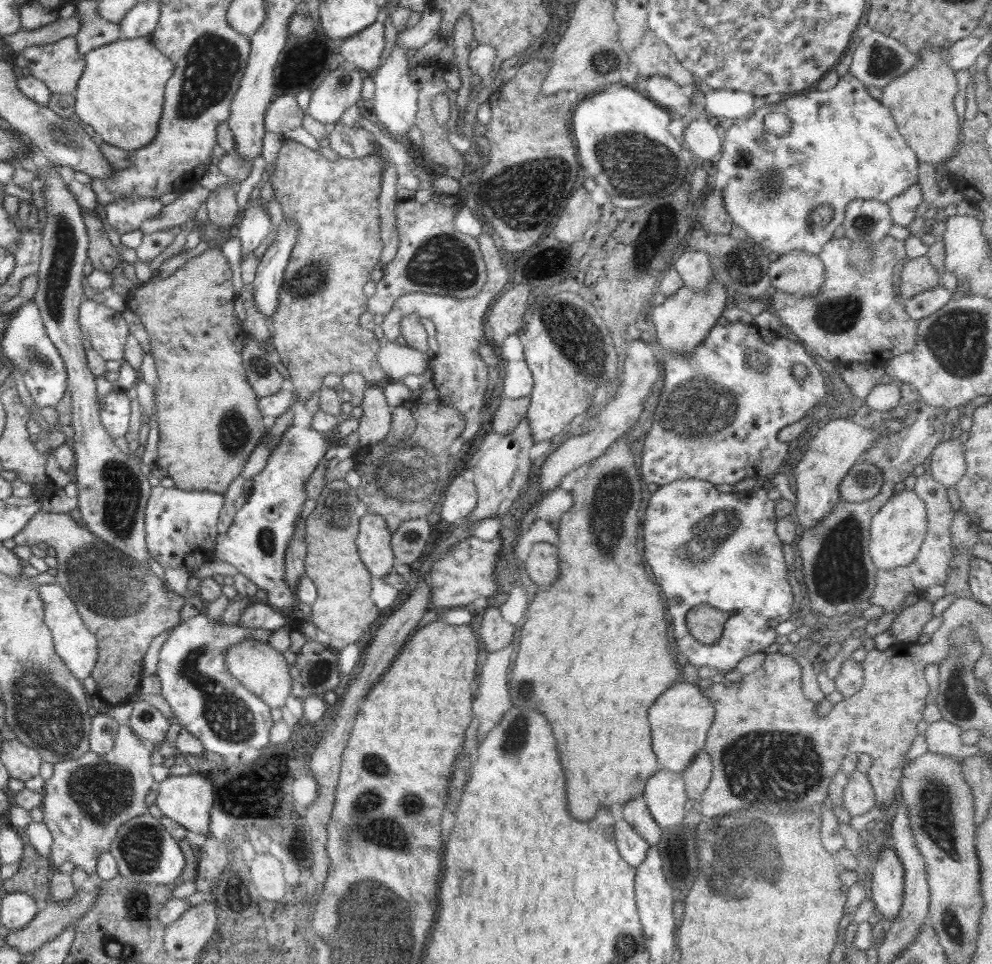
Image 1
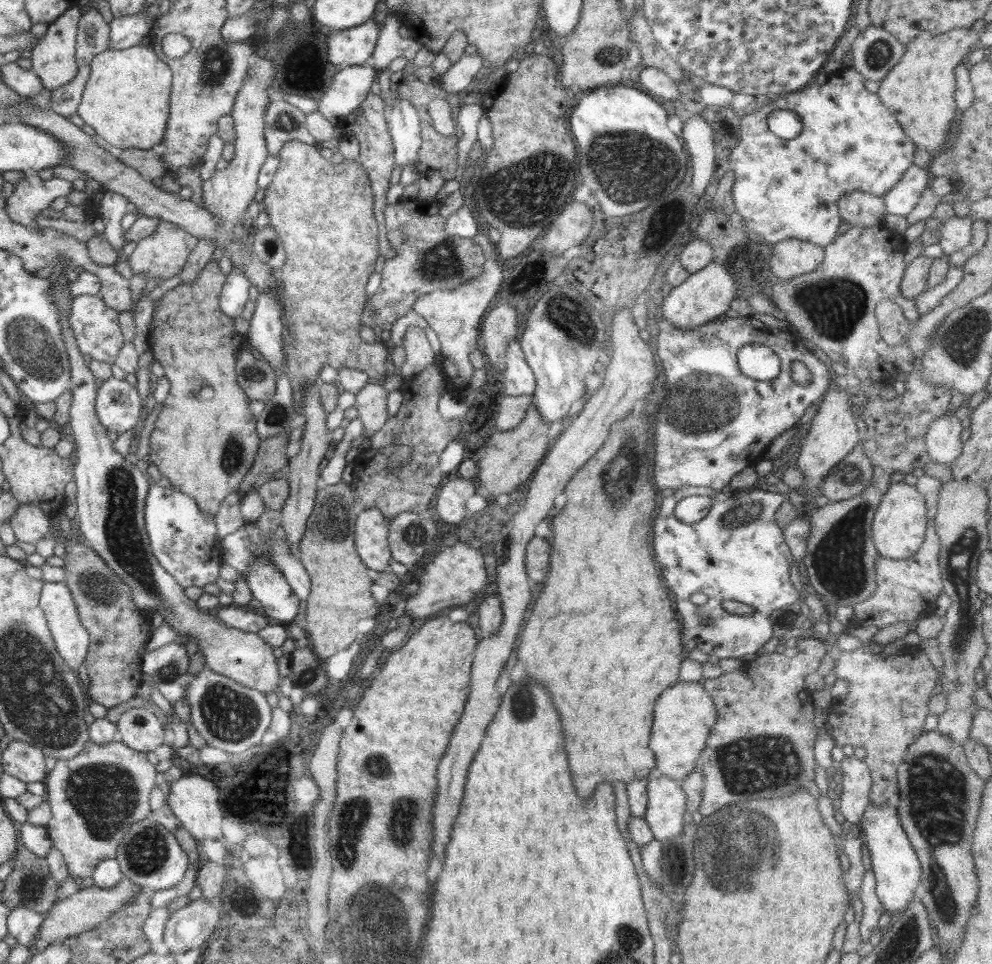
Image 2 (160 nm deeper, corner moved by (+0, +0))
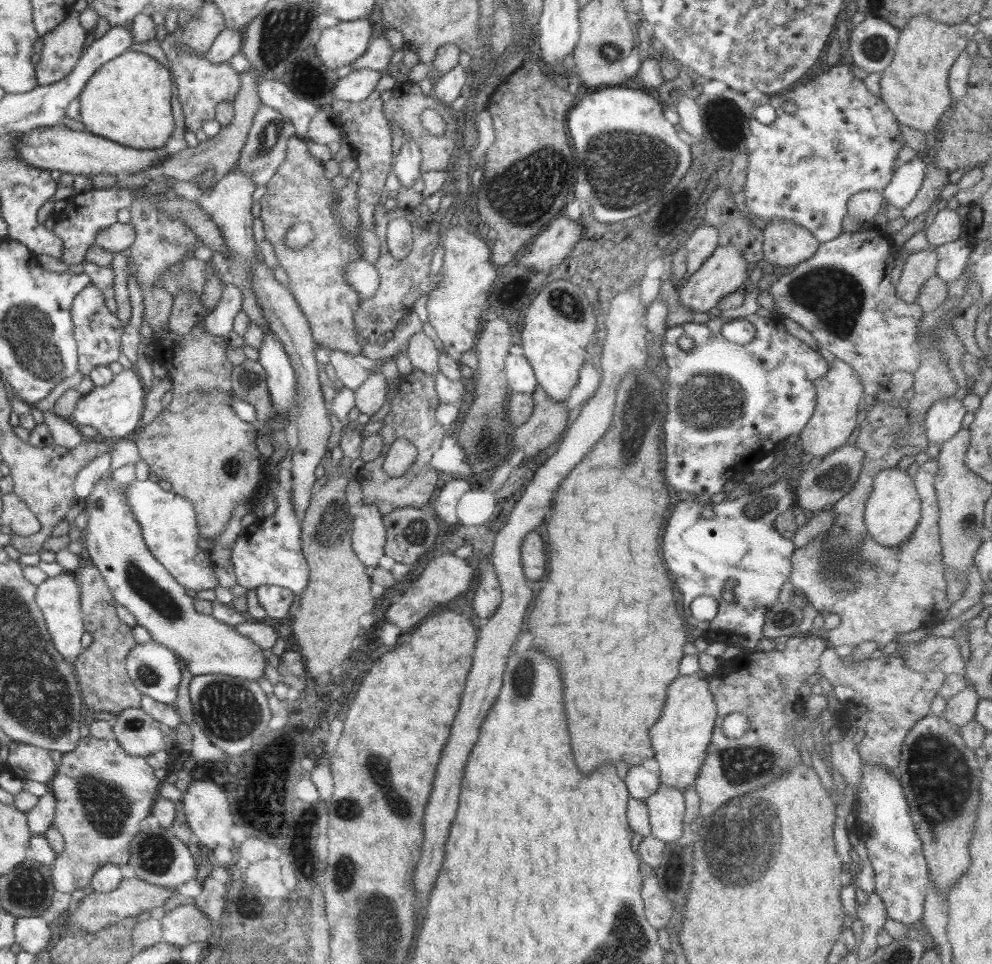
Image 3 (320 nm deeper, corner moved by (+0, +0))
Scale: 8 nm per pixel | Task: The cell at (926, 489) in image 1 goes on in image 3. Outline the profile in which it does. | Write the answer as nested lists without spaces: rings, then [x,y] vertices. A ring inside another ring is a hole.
[[[924,457],[913,481],[921,500],[921,517],[907,541],[892,548],[877,543],[871,536],[842,566],[841,572],[857,582],[855,589],[835,591],[823,581],[823,570],[829,568],[825,533],[814,537],[804,548],[795,549],[791,556],[789,581],[795,590],[804,594],[818,611],[840,615],[842,624],[828,632],[828,645],[858,647],[866,641],[876,641],[882,649],[895,642],[900,634],[928,628],[942,622],[952,603],[946,599],[945,564],[939,531],[939,504],[934,477],[939,469],[937,459]]]

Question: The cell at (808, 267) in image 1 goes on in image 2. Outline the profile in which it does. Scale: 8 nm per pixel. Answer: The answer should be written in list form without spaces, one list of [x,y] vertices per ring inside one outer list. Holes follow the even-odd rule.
[[[785,238],[771,245],[769,267],[776,277],[792,280],[815,271],[822,264],[825,250],[808,241]]]

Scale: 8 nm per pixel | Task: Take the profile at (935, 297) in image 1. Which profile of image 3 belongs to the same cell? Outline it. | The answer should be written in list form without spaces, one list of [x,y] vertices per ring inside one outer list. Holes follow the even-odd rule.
[[[958,238],[955,241],[936,246],[934,250],[938,255],[936,276],[942,278],[946,284],[958,280],[966,272],[971,253],[971,247],[967,242]]]

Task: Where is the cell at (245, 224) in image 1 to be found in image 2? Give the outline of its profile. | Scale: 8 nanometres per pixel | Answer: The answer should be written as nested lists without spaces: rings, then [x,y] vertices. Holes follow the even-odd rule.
[[[233,267],[227,276],[226,283],[219,294],[221,311],[230,318],[240,317],[248,299],[250,281],[246,279],[244,271],[240,267]]]

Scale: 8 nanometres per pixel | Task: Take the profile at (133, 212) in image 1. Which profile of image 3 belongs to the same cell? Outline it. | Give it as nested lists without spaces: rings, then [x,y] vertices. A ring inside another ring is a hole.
[[[116,186],[108,189],[97,189],[93,188],[92,190],[87,191],[86,193],[78,193],[70,200],[67,201],[67,206],[62,210],[62,212],[56,211],[56,214],[60,214],[60,220],[55,222],[53,233],[57,236],[62,242],[62,256],[61,260],[66,265],[78,265],[83,262],[85,259],[87,250],[95,244],[96,233],[99,229],[105,229],[107,226],[113,225],[117,219],[117,214],[120,210],[125,208],[130,208],[134,202],[134,198],[130,189],[120,189]]]

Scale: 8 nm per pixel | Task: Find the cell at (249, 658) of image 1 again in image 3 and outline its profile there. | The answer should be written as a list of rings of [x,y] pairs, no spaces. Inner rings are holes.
[[[109,473],[95,484],[93,493],[88,497],[88,533],[82,535],[86,561],[100,571],[117,604],[136,617],[136,625],[150,633],[152,642],[174,652],[180,662],[185,664],[188,673],[193,676],[224,674],[258,682],[258,678],[265,676],[267,658],[263,650],[254,641],[238,633],[234,626],[196,611],[195,599],[186,593],[186,588],[178,584],[148,550],[141,526],[134,518],[123,492],[126,485],[114,481]]]

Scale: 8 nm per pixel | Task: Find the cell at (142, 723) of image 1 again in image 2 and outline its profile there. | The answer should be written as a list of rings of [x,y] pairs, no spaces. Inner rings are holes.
[[[132,708],[116,722],[119,740],[130,749],[148,754],[163,746],[165,727],[151,710]]]

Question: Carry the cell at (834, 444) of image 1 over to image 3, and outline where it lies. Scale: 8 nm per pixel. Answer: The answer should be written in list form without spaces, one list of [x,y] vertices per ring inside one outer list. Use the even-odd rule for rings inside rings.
[[[835,359],[829,365],[825,377],[813,383],[817,394],[816,408],[808,424],[801,430],[799,440],[802,441],[803,453],[812,454],[816,461],[853,439],[858,426],[858,402],[864,397],[864,392],[854,370],[840,359]]]

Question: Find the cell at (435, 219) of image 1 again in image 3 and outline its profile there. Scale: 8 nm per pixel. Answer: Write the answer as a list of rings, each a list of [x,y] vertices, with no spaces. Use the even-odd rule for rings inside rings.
[[[392,203],[384,206],[379,205],[374,212],[374,220],[375,226],[380,229],[379,233],[381,234],[381,255],[373,264],[380,275],[379,291],[368,299],[361,299],[359,309],[353,318],[358,336],[363,336],[366,338],[366,342],[370,344],[376,343],[388,330],[393,331],[398,326],[399,320],[412,311],[414,302],[423,294],[429,294],[432,290],[436,290],[444,278],[441,271],[438,275],[430,275],[430,263],[432,262],[434,248],[438,244],[439,234],[428,233],[427,224],[420,226],[410,210],[403,210]],[[396,218],[409,220],[413,226],[413,245],[411,251],[402,260],[394,258],[389,253],[387,239],[382,234],[382,231],[386,230],[387,224]],[[373,314],[376,314],[377,320],[372,319]]]

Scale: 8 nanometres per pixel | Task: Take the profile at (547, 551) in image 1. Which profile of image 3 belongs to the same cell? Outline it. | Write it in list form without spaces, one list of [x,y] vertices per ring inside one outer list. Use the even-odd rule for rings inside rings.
[[[530,531],[522,541],[521,559],[523,573],[530,581],[537,581],[546,574],[546,548],[542,537]]]

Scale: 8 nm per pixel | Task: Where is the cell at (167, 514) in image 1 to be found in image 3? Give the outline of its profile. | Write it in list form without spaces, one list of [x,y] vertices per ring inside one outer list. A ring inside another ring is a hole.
[[[146,479],[133,480],[125,489],[127,503],[134,518],[141,526],[143,541],[158,562],[188,590],[210,590],[219,585],[214,573],[215,564],[210,561],[209,551],[203,550],[196,543],[199,530],[192,503],[174,491],[166,491],[158,483]]]

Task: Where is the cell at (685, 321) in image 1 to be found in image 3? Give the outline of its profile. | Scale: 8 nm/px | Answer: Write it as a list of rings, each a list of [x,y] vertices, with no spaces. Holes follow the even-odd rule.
[[[718,245],[714,252],[704,261],[704,264],[693,272],[690,279],[679,288],[678,294],[682,306],[693,312],[709,312],[717,306],[718,301],[724,296],[746,289],[750,268],[743,259],[742,253],[736,247],[730,245]]]

